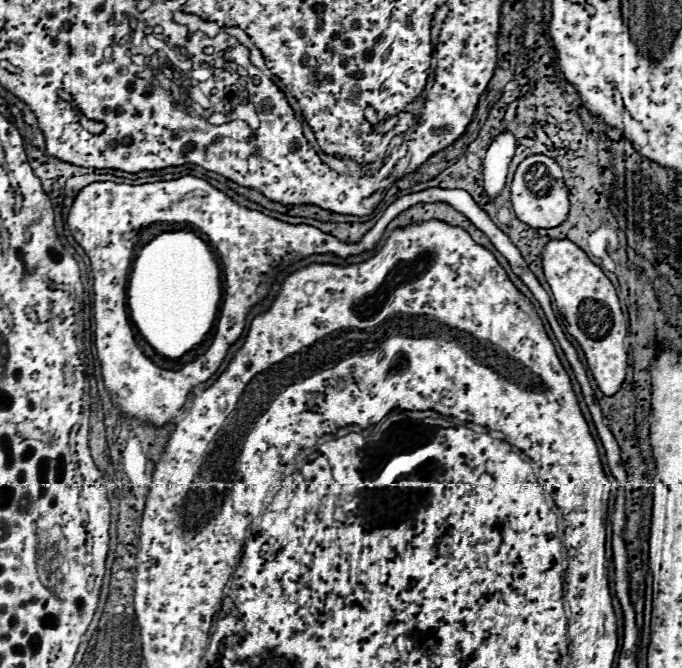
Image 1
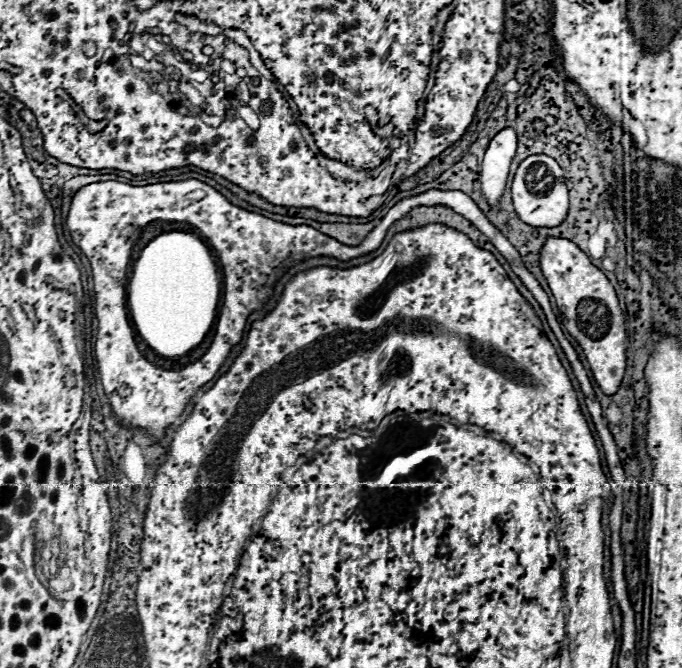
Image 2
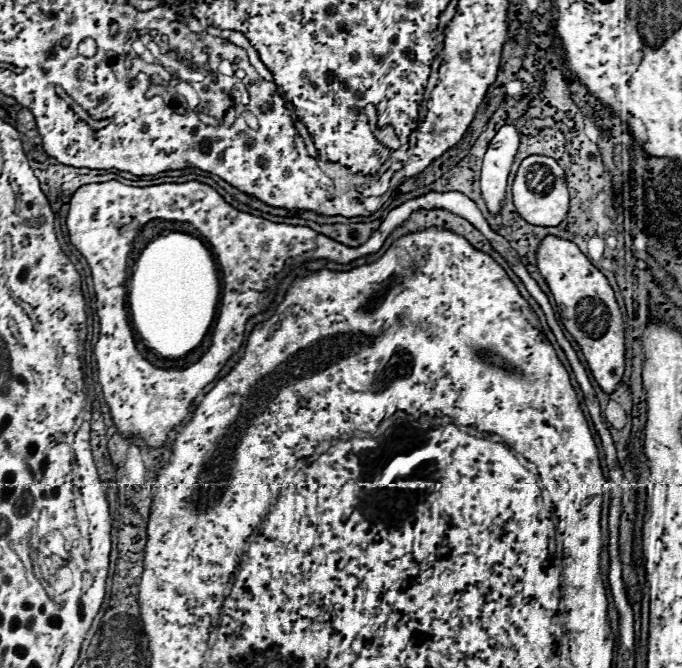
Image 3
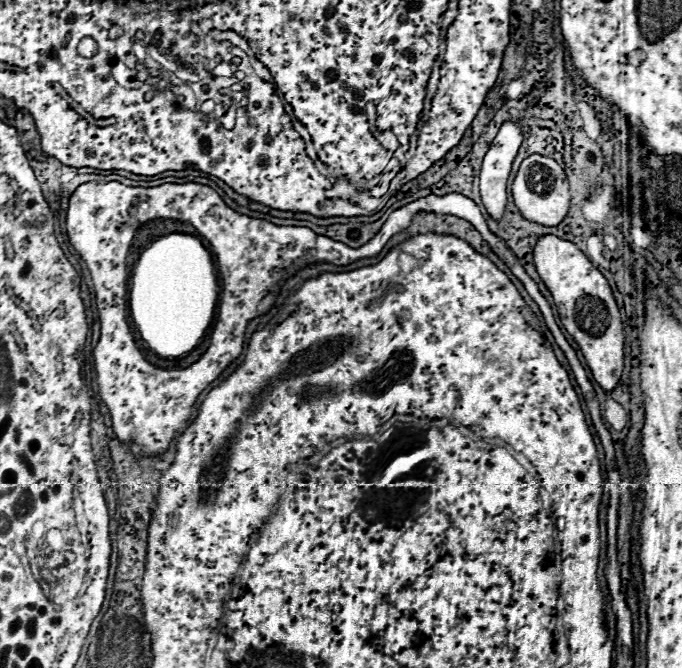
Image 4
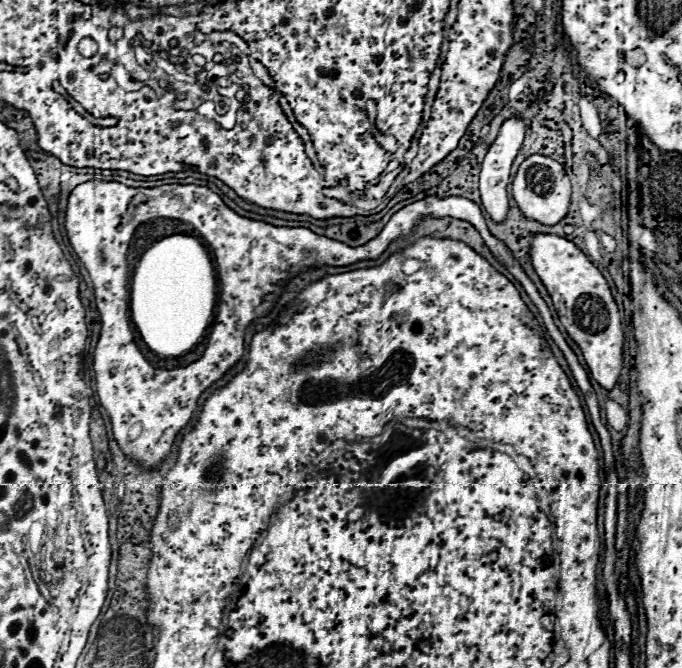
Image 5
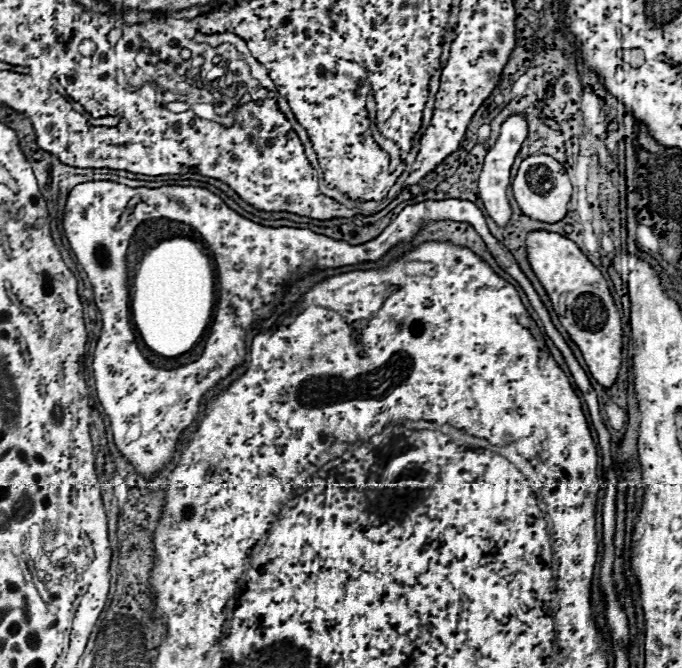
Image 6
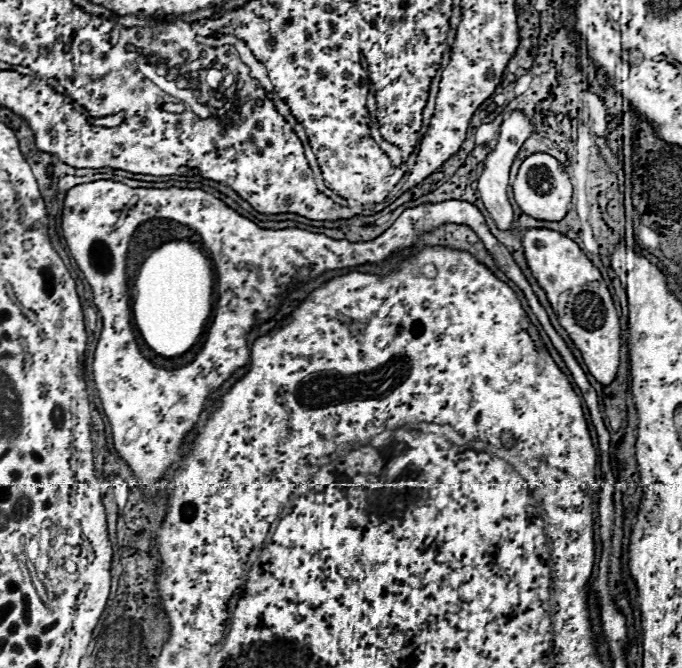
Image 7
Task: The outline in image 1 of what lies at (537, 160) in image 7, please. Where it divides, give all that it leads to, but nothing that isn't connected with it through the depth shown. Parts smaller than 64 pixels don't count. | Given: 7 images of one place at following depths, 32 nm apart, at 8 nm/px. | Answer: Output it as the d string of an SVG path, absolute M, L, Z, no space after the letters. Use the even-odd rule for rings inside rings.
M534 154L522 160L512 178L510 194L516 216L524 220L524 224L528 224L530 228L556 228L568 216L568 190L564 186L562 172L560 166L548 156Z

